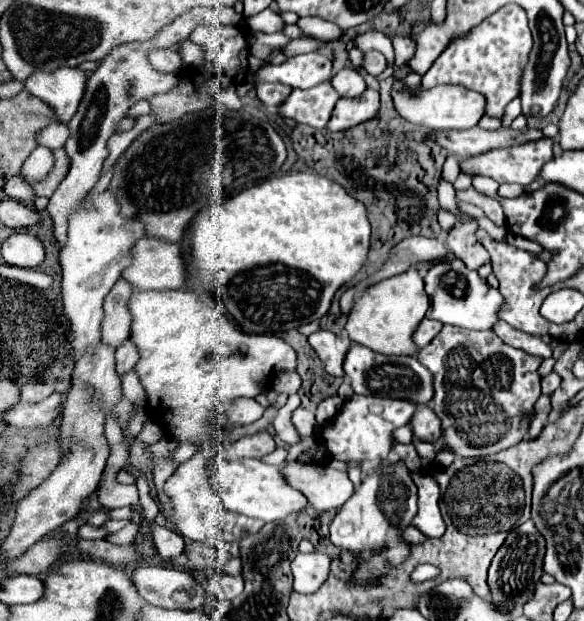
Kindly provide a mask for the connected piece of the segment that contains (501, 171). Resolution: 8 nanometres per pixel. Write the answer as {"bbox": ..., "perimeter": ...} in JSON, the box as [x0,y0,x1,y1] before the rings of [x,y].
{"bbox":[461,139,553,187],"perimeter":[[[537,139],[535,143],[521,143],[517,147],[505,147],[501,151],[487,151],[483,155],[475,155],[471,159],[461,161],[461,169],[473,175],[493,177],[497,183],[519,183],[527,187],[531,181],[539,179],[541,167],[553,157],[553,139]]]}

